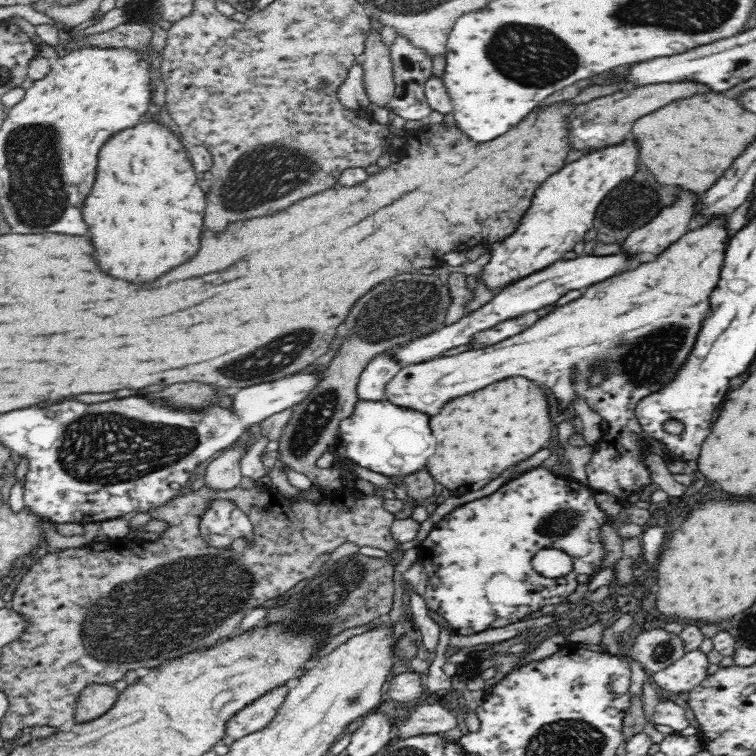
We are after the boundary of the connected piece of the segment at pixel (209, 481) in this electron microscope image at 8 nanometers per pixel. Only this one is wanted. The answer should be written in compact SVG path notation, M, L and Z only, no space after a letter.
M257 431L246 433L236 443L224 449L222 454L208 464L205 474L205 484L214 489L229 489L240 485L242 478L241 462L248 454L250 446L258 437Z

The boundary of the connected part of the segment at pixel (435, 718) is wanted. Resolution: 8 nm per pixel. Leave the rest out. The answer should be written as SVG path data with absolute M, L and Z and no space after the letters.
M438 703L433 706L422 704L413 711L406 722L395 725L392 721L394 737L402 736L408 739L419 735L438 735L439 732L448 732L458 726L456 716Z

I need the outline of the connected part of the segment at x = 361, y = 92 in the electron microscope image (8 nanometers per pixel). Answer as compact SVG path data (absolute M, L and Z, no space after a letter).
M360 60L350 67L346 80L338 87L338 98L344 110L365 110L371 103L367 97Z

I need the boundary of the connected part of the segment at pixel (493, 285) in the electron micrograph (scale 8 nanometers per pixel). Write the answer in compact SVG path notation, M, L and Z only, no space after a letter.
M633 139L622 144L602 148L584 154L578 160L562 167L552 178L548 178L532 196L532 204L522 216L518 228L489 244L490 260L476 274L483 287L495 295L506 286L534 274L564 258L566 252L584 238L594 225L596 208L614 187L630 178L637 169L637 148Z

